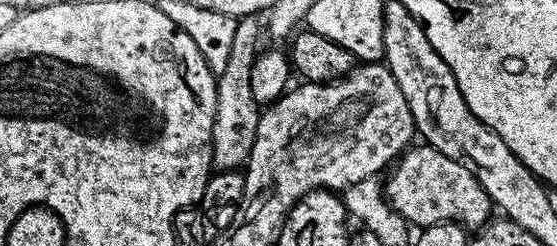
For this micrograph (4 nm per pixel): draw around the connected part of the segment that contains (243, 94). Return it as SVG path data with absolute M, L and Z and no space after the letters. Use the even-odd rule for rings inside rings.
M257 16L237 18L238 26L233 36L232 51L224 73L216 77L216 119L212 123L210 136L210 156L212 165L218 171L238 171L246 164L256 140L256 127L260 116L260 106L252 95L251 67L260 52L258 36L264 33Z

